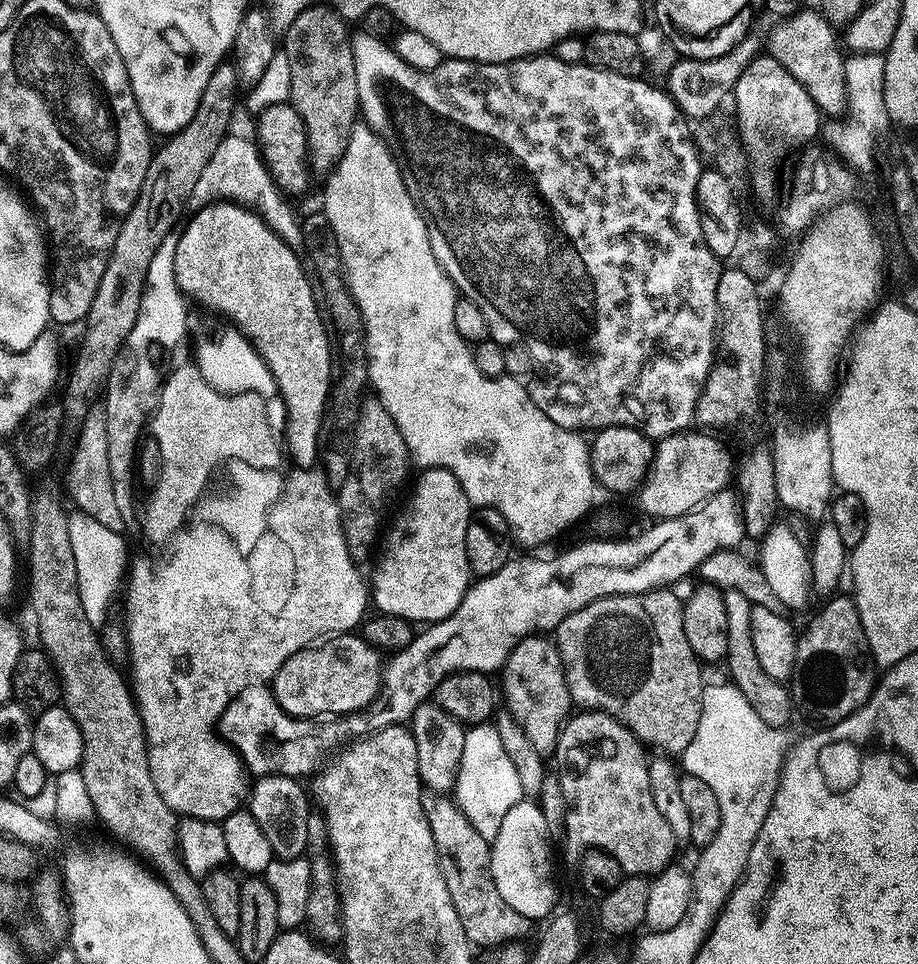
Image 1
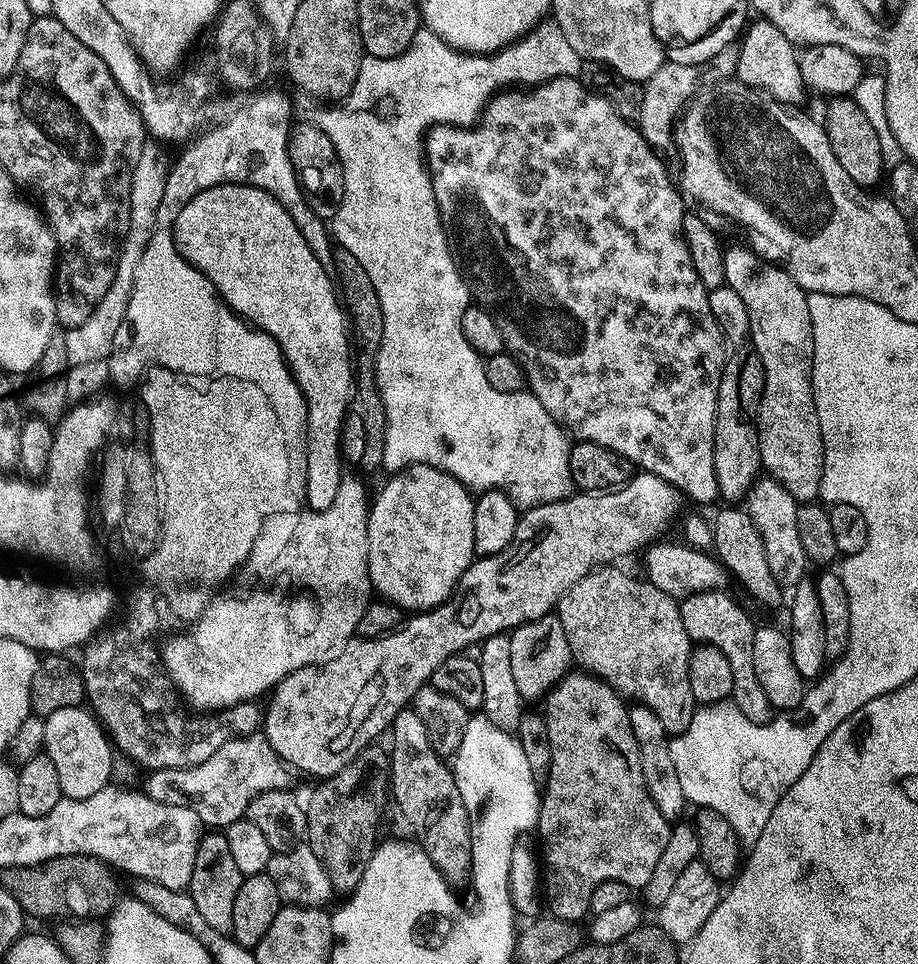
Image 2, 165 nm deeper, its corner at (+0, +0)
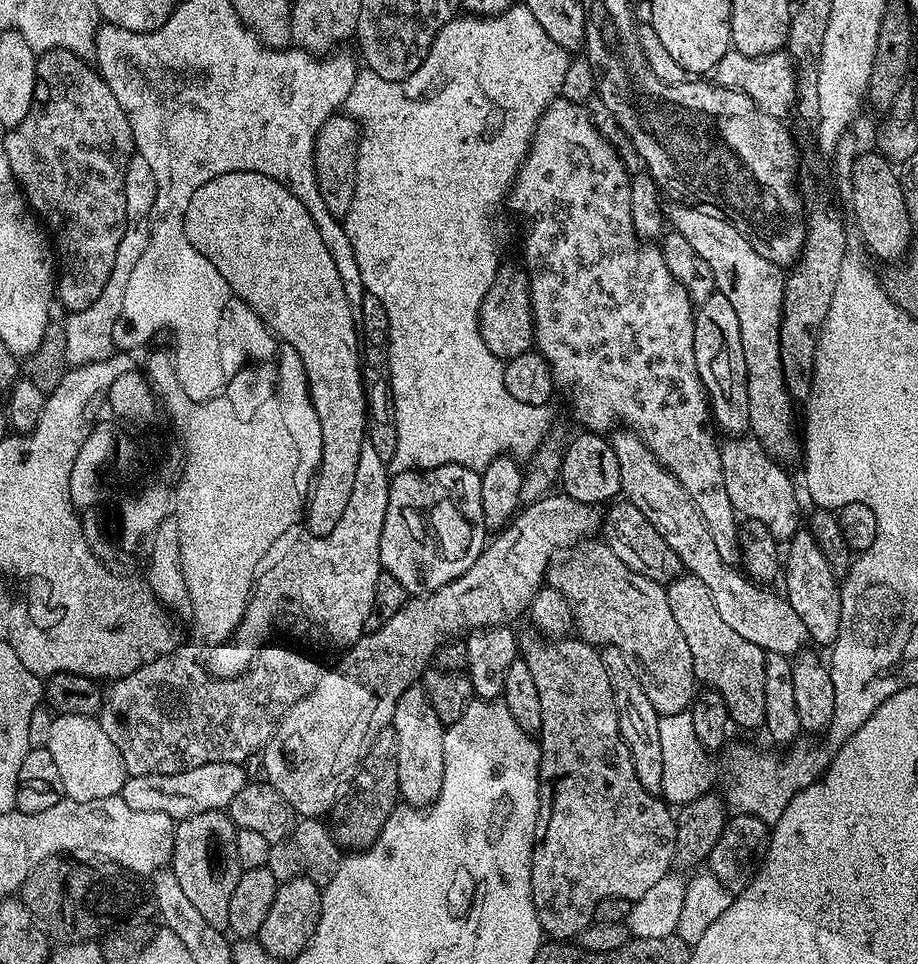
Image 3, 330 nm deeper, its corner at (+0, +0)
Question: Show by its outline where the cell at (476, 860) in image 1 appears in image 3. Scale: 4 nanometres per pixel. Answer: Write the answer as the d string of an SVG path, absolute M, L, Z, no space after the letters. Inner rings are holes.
M414 683L398 698L398 706L392 715L390 727L396 735L398 746L398 786L400 787L400 800L405 805L413 808L427 808L438 798L442 790L442 778L444 777L444 729L445 725L438 718L434 706L430 706L430 698L426 690L419 683Z

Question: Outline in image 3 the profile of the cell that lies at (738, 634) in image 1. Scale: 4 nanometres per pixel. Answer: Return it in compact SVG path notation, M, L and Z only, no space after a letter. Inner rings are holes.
M680 574L667 585L670 610L690 646L690 658L694 658L694 674L701 685L717 692L726 704L728 719L740 728L759 729L766 714L766 662L765 652L754 642L746 642L718 614L714 598L703 582L687 574Z

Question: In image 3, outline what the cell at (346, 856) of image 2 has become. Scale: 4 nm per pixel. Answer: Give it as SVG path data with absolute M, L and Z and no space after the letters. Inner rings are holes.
M386 727L376 735L376 741L370 746L355 769L356 777L352 785L337 799L330 809L330 829L332 837L344 850L363 850L371 846L380 836L386 818L398 806L400 787L398 786L398 746L392 727Z

